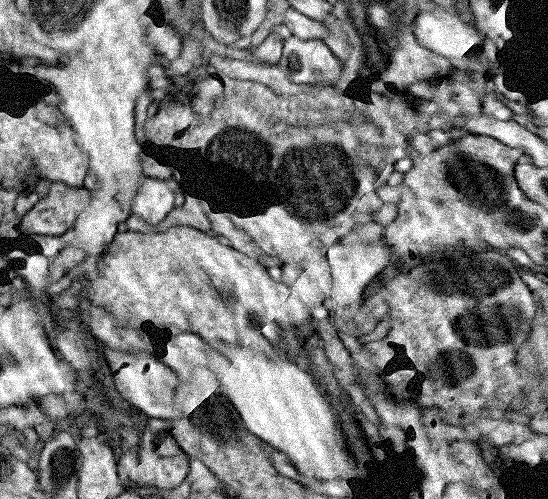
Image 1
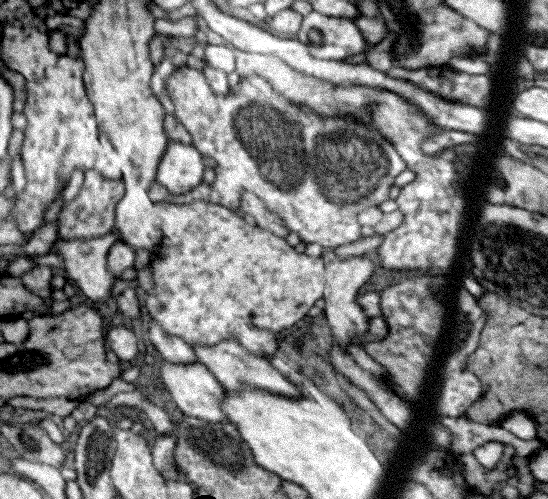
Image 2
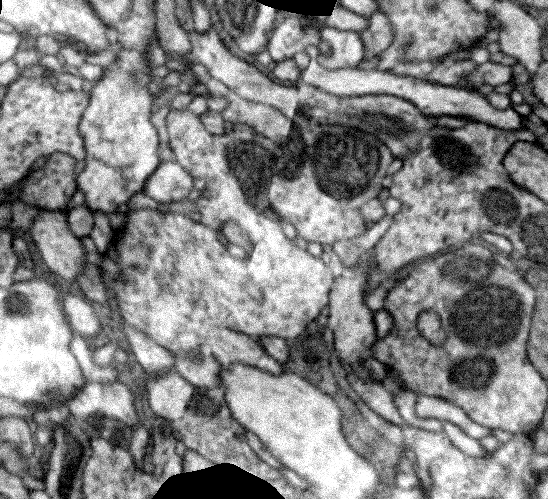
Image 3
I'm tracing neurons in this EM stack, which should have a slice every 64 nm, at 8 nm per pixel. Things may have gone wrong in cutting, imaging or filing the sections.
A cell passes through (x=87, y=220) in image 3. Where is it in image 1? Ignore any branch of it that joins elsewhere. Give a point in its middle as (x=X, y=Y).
(x=69, y=259)

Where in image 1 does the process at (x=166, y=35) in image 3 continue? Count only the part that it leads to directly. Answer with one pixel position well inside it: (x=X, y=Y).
(x=166, y=43)

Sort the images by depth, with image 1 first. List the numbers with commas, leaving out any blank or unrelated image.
1, 2, 3

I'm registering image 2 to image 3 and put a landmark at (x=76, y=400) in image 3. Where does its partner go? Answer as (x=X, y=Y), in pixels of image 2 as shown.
(x=106, y=400)

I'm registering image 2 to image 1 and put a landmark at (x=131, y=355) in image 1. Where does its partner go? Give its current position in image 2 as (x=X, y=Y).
(x=174, y=359)

